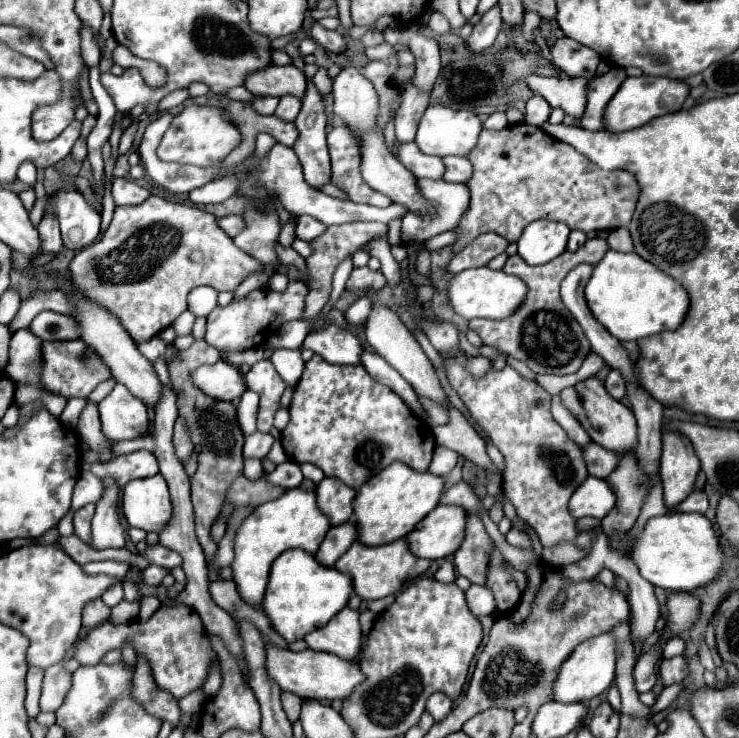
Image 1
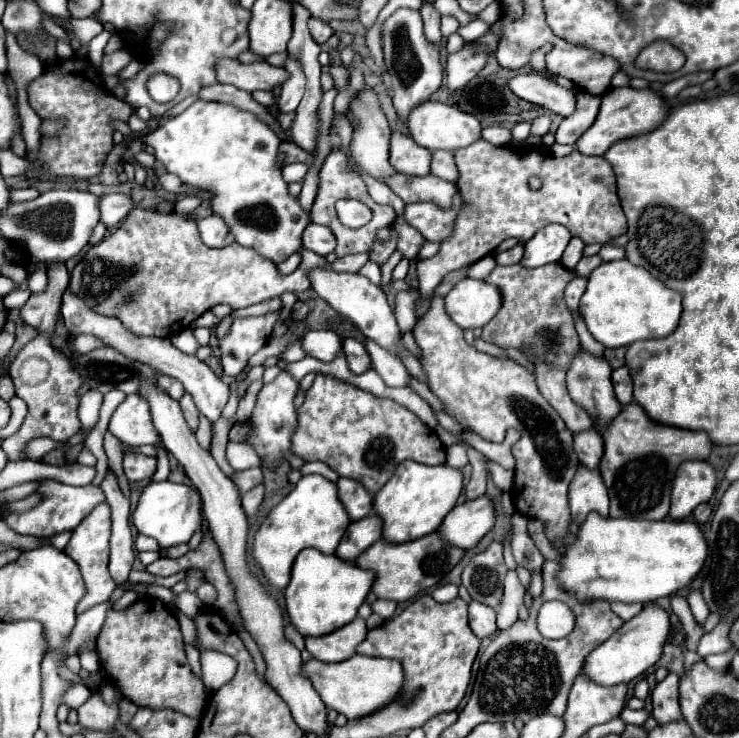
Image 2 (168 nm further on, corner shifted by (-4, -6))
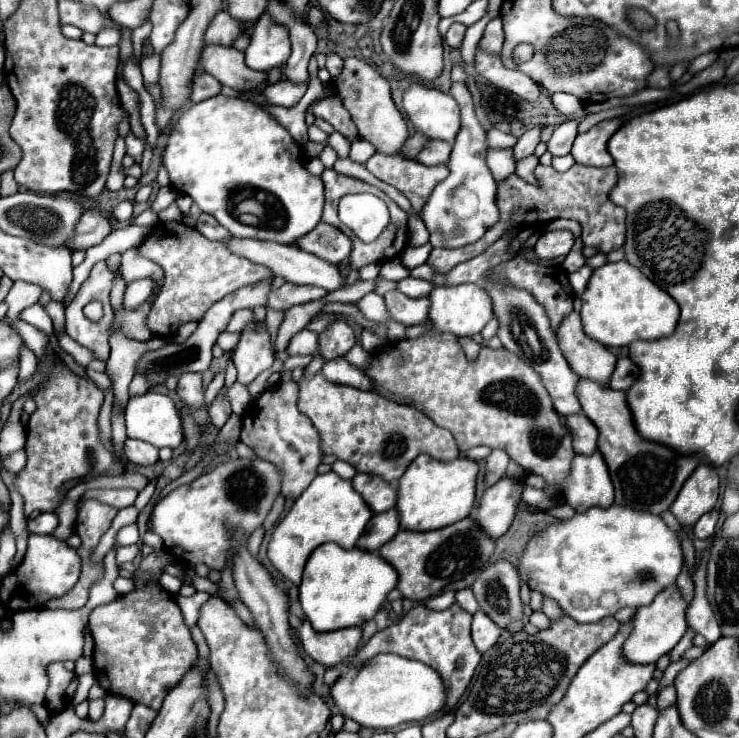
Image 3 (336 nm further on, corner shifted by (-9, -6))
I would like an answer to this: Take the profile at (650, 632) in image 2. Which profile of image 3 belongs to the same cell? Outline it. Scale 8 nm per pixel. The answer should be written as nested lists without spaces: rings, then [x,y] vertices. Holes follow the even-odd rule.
[[[672,585],[664,589],[662,593],[658,593],[658,597],[650,605],[638,609],[638,615],[634,617],[634,623],[632,623],[632,631],[626,643],[622,645],[622,655],[632,665],[656,663],[662,655],[672,651],[672,647],[682,639],[686,629],[688,629],[686,627],[686,601],[682,599],[676,585]]]

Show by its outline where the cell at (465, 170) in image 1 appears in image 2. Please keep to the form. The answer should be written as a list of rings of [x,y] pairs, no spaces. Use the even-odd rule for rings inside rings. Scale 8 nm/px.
[[[433,151],[431,155],[433,155],[433,159],[431,159],[431,173],[453,183],[459,177],[457,165],[453,161],[453,153],[449,153],[449,151]]]

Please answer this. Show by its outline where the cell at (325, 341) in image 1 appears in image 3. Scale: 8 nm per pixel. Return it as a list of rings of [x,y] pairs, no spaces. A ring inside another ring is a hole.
[[[300,331],[298,335],[292,337],[290,345],[288,345],[288,353],[290,355],[314,355],[318,353],[318,333],[314,331]]]

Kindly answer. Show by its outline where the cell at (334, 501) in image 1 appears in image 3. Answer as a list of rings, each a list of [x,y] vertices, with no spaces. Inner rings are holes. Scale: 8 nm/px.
[[[358,473],[352,479],[352,487],[362,495],[372,513],[382,513],[396,505],[396,485],[386,483],[380,477]]]

